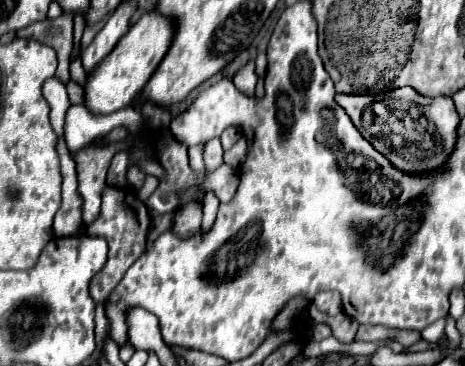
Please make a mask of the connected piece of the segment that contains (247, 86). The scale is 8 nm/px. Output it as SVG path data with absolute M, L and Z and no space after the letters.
M246 62L232 78L232 82L236 84L236 88L242 92L242 94L254 94L254 88L256 88L256 80L258 80L258 74L256 74L256 68L254 68L254 62Z

